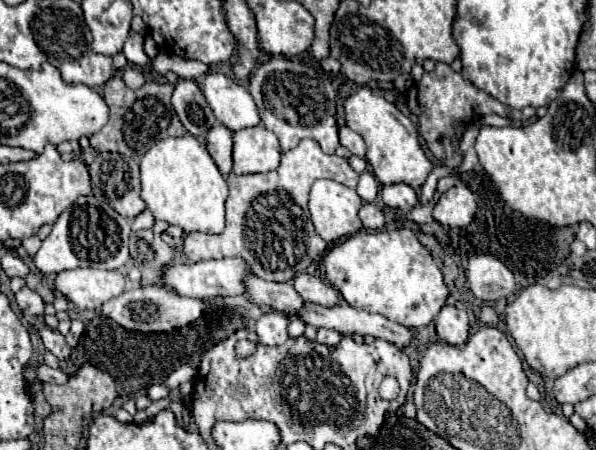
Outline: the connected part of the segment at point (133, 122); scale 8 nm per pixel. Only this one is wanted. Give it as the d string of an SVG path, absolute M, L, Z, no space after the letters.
M120 76L110 78L104 84L104 100L110 108L110 120L108 124L90 136L90 144L96 152L118 152L122 156L142 158L150 146L168 136L182 136L186 130L180 124L172 104L170 96L174 92L174 84L160 84L160 82L146 82L142 88L132 90L126 88L124 80Z

